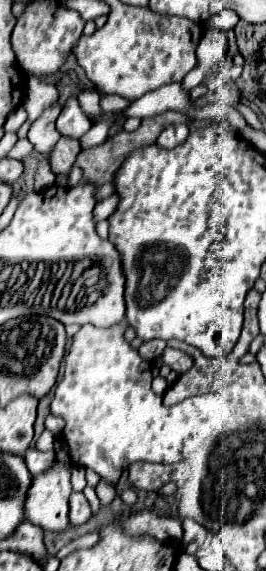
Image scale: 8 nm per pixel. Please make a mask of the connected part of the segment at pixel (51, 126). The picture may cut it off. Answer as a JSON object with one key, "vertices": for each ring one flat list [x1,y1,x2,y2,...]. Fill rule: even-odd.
{"vertices":[[58,102,50,104,44,114,30,126,28,140,34,144,34,150,40,154,50,154,54,144,60,140,60,132,56,130,56,118,60,116,62,106]]}

